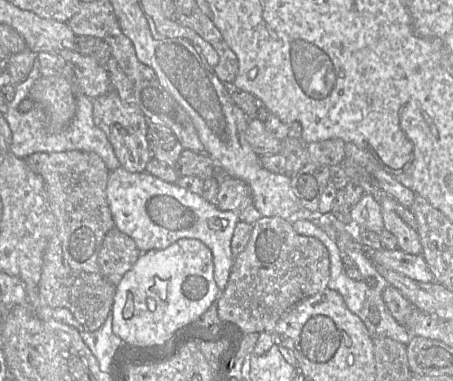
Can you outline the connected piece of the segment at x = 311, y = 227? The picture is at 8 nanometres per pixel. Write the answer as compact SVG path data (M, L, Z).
M305 219L296 220L292 223L292 227L300 235L316 237L327 248L330 257L330 279L328 288L335 290L342 296L347 308L363 321L371 339L374 340L375 338L388 337L407 345L411 335L404 326L397 323L393 318L382 298L382 292L389 284L377 272L375 264L370 260L368 255L362 251L350 251L349 258L353 261L355 267L363 277L363 280L357 281L347 276L337 244L315 221Z

